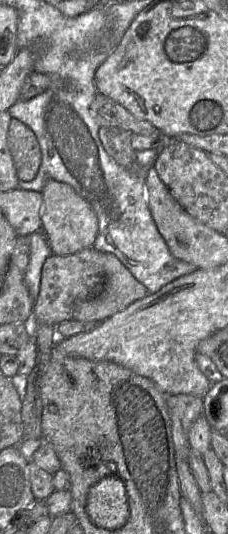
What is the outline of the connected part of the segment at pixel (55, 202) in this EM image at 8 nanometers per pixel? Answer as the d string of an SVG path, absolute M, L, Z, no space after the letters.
M53 179L46 182L42 194L42 231L47 237L52 254L71 255L92 247L98 233L98 218L89 203L72 186Z

